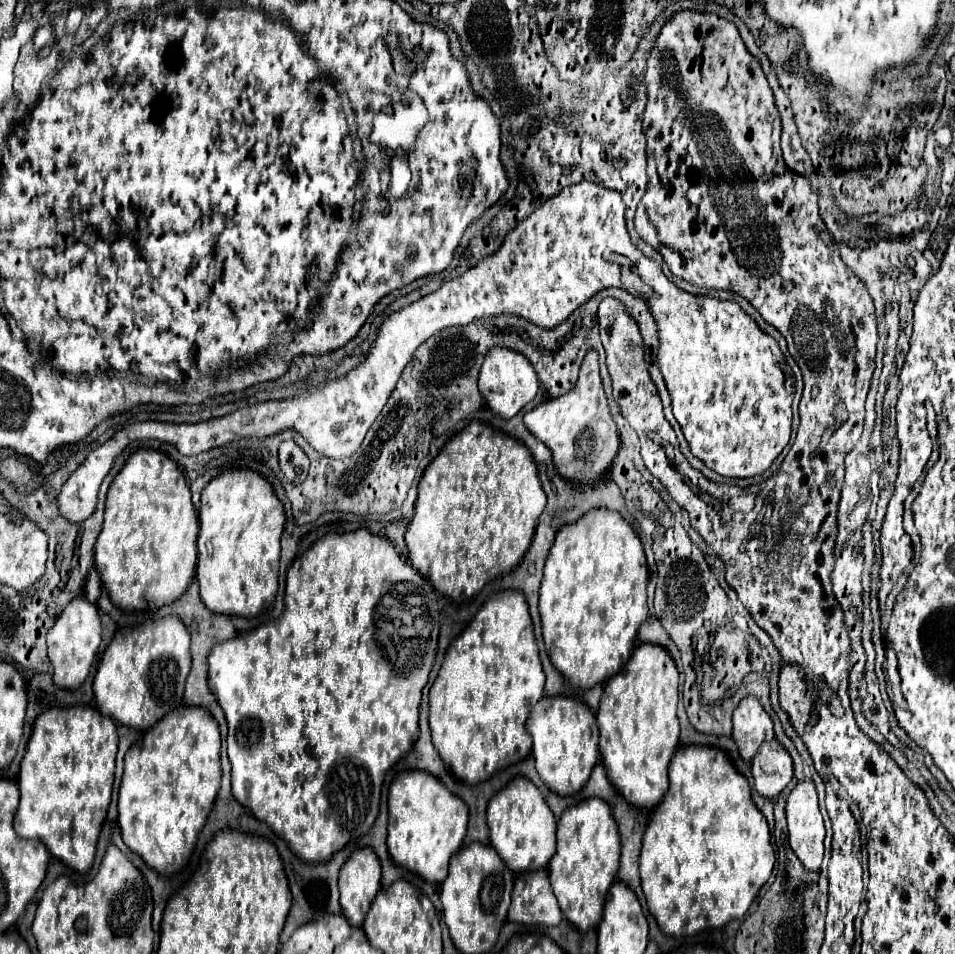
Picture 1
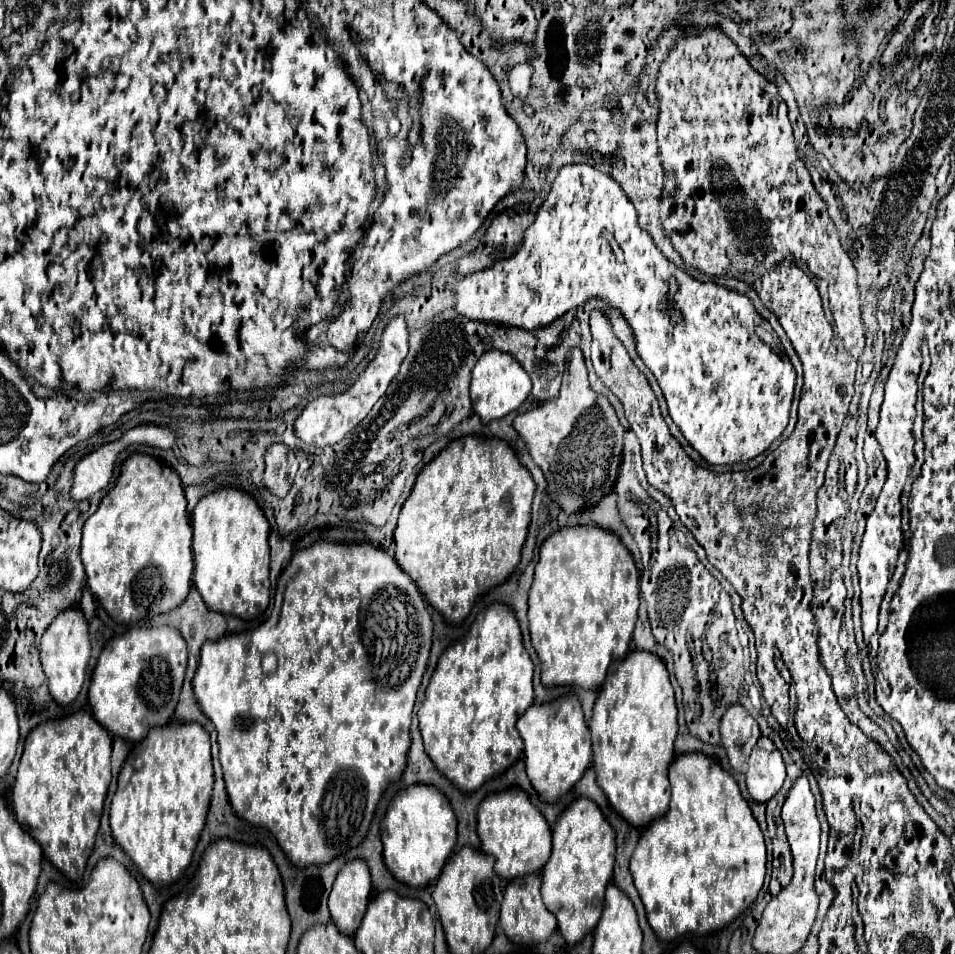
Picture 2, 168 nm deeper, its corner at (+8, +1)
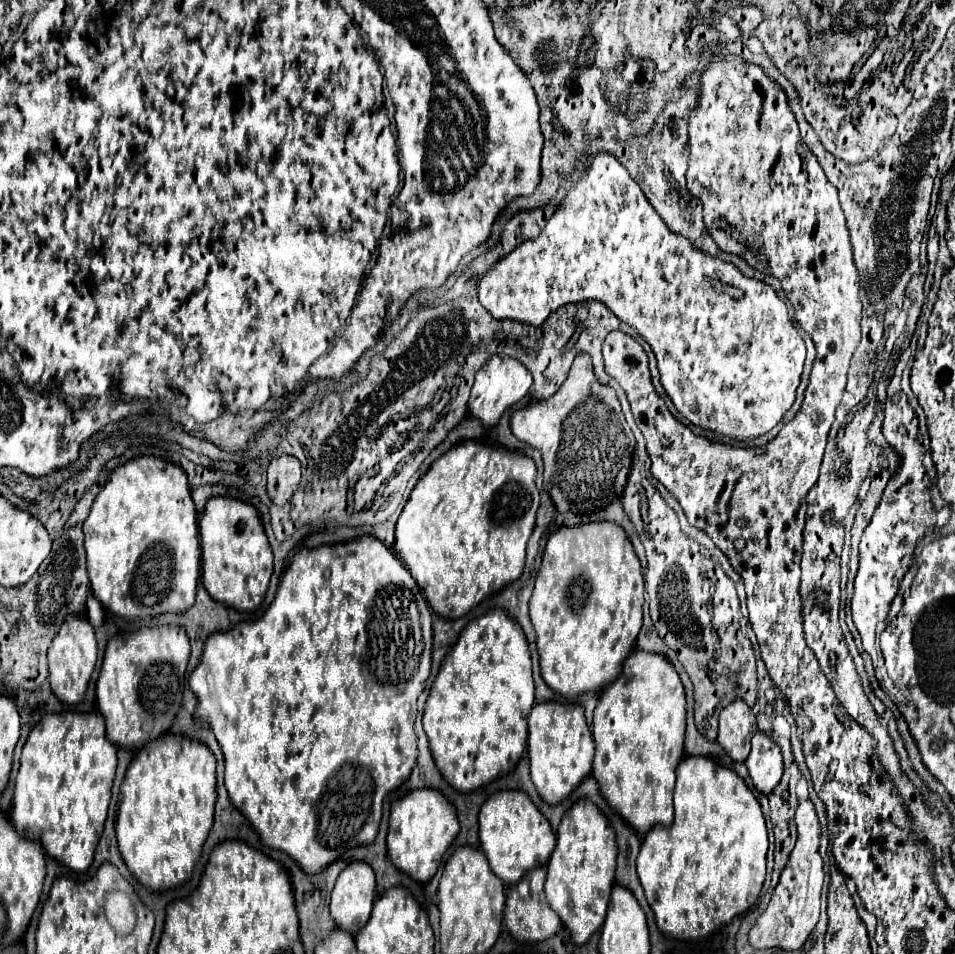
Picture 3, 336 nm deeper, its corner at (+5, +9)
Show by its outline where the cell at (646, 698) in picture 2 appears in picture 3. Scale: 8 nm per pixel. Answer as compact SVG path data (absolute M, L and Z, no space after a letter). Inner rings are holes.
M642 650L632 652L622 666L618 680L600 692L598 706L594 710L592 736L596 742L596 758L592 764L592 776L600 786L600 794L606 798L634 830L648 832L656 824L670 826L674 822L672 790L676 782L676 766L684 758L684 732L686 732L686 692L674 666L660 654L648 654Z

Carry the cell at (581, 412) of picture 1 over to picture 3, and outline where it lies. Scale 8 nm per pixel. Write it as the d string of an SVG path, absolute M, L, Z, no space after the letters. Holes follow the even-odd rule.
M588 354L576 356L568 378L552 398L516 410L510 428L518 440L542 452L544 488L558 512L592 514L622 498L636 438L624 420L614 388L596 380Z

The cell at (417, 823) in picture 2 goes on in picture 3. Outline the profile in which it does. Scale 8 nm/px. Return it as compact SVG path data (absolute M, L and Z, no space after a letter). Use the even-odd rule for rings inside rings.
M422 788L418 792L406 794L402 800L392 804L390 828L388 828L388 858L390 862L412 876L418 882L430 882L438 866L444 860L446 850L458 834L456 808L432 788Z

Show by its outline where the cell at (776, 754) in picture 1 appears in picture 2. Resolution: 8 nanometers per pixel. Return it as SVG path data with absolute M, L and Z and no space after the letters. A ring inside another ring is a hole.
M759 738L749 758L747 792L755 802L771 800L785 782L785 764L771 738Z

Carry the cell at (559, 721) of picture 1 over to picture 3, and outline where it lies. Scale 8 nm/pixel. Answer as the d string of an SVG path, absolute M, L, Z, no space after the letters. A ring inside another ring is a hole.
M540 702L528 716L528 760L532 782L548 804L560 804L592 772L594 740L580 704Z

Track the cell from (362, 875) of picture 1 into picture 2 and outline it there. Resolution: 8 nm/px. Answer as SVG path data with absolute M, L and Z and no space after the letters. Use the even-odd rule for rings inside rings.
M349 860L337 874L329 894L329 912L335 926L353 936L361 924L371 894L371 874L365 860Z

